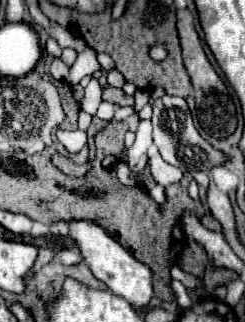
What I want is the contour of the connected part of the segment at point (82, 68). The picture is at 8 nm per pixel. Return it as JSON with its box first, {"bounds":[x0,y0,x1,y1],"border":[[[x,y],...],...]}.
{"bounds":[68,46,100,86],"border":[[[86,46],[86,48],[78,54],[78,60],[70,66],[68,82],[74,86],[74,84],[78,84],[84,76],[94,74],[96,70],[100,70],[100,66],[98,66],[98,62],[96,62],[96,52],[94,52],[90,46]]]}

